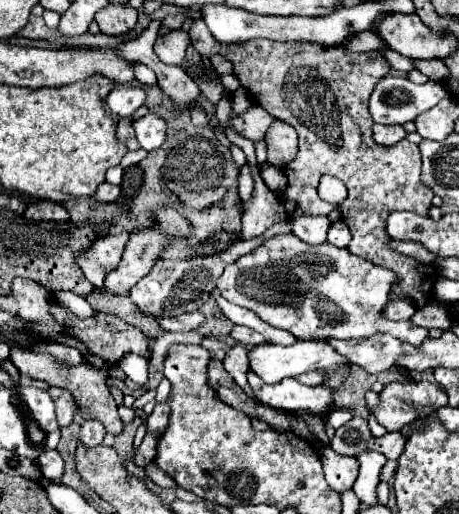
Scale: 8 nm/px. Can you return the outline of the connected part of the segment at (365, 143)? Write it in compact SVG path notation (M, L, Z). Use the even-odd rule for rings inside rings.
M203 21L191 23L189 37L191 37L193 47L199 51L199 55L203 59L209 59L213 53L219 53L225 59L229 59L235 65L233 75L239 79L241 87L245 87L249 91L251 99L257 105L261 105L265 111L269 111L275 119L281 119L297 129L297 133L299 133L299 159L293 159L285 165L283 173L287 177L287 187L277 195L281 199L289 219L295 219L301 215L329 215L331 211L339 211L343 223L351 229L351 235L353 235L347 249L353 255L359 255L361 259L367 259L373 265L385 267L397 275L397 283L393 283L393 295L389 295L389 297L391 299L405 299L405 301L413 303L415 307L425 307L427 303L431 303L435 299L433 297L433 283L437 281L437 273L435 273L433 265L423 265L423 263L415 261L413 257L395 253L387 245L391 239L385 231L385 219L393 211L413 211L417 215L429 217L433 191L421 183L421 153L419 153L417 145L403 139L397 145L383 147L383 145L377 145L371 137L373 119L369 115L367 101L369 101L369 95L371 95L373 87L377 85L377 81L389 73L389 65L385 63L385 59L377 51L349 55L343 49L347 45L347 41L341 45L327 47L327 45L319 45L319 43L295 43L295 41L279 43L279 41L271 41L271 39L251 39L249 43L241 43L241 47L221 47L217 43L217 39L213 39L211 31L205 27ZM327 173L341 179L349 191L347 199L339 205L331 205L331 203L319 199L319 195L317 195L319 179Z

